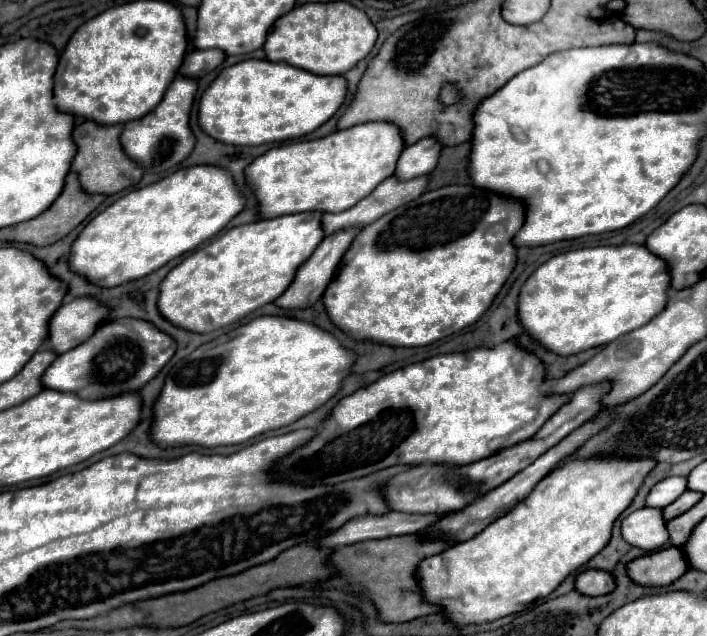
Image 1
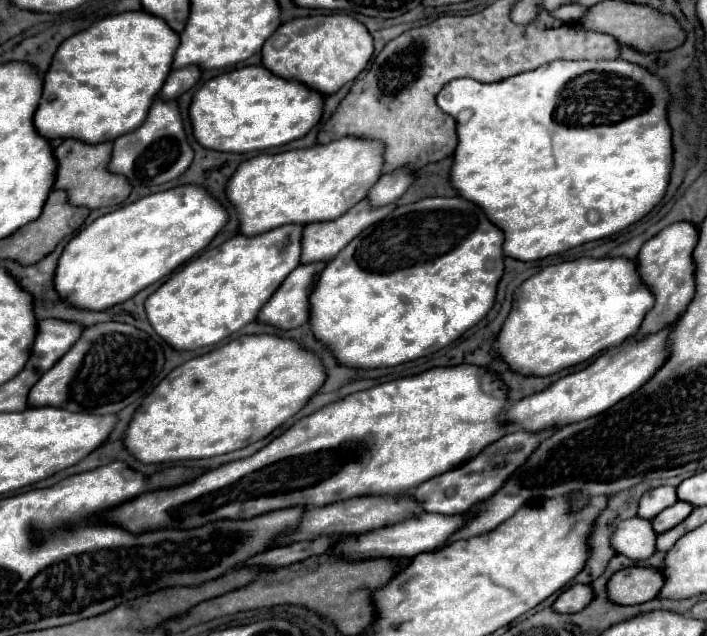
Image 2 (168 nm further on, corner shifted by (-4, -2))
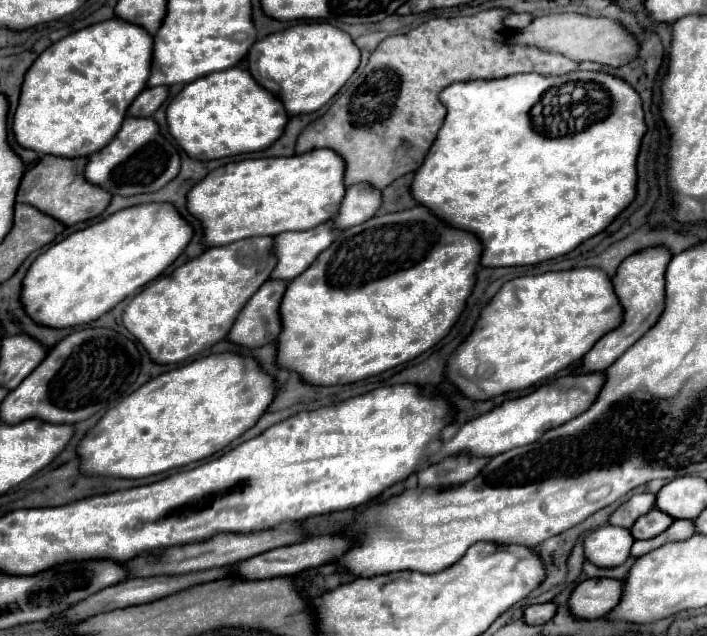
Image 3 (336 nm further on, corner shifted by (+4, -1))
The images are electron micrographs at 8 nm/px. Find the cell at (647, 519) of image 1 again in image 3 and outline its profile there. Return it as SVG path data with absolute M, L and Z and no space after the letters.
M602 526L584 540L584 550L590 562L612 568L628 560L634 542L636 540L632 540L632 532L628 528Z

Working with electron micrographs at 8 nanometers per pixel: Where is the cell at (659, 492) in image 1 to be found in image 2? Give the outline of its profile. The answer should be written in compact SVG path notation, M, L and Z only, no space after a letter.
M656 487L656 489L642 495L640 505L638 505L638 517L652 519L656 513L670 507L676 501L678 499L676 499L676 489L674 487Z

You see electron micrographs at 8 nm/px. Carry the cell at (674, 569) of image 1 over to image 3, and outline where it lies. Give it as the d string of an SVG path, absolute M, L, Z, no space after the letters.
M592 578L576 586L570 598L572 614L580 618L600 618L618 606L622 598L622 580Z

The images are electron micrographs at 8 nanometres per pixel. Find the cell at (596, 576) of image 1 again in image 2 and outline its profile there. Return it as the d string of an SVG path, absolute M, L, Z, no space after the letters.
M572 585L566 589L552 605L552 611L558 613L578 613L586 607L588 599L592 599L592 589L590 585Z

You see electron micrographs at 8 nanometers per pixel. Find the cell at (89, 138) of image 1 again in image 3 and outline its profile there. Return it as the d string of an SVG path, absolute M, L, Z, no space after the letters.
M52 154L42 156L38 164L26 170L16 202L28 202L34 208L62 220L68 226L74 222L96 218L106 210L106 206L112 200L112 194L108 194L108 190L100 190L100 186L92 186L92 182L84 178L86 162L88 158L62 158Z

